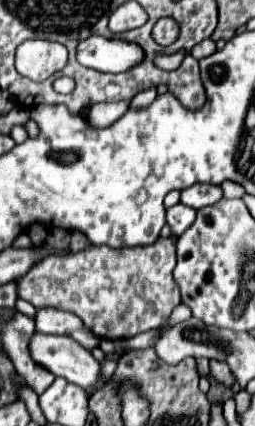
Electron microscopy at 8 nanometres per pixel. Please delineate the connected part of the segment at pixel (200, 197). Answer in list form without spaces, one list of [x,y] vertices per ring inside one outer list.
[[[195,183],[195,185],[181,191],[181,203],[189,205],[193,209],[209,207],[221,199],[223,199],[221,185],[217,187],[217,185],[209,185],[209,183]]]

